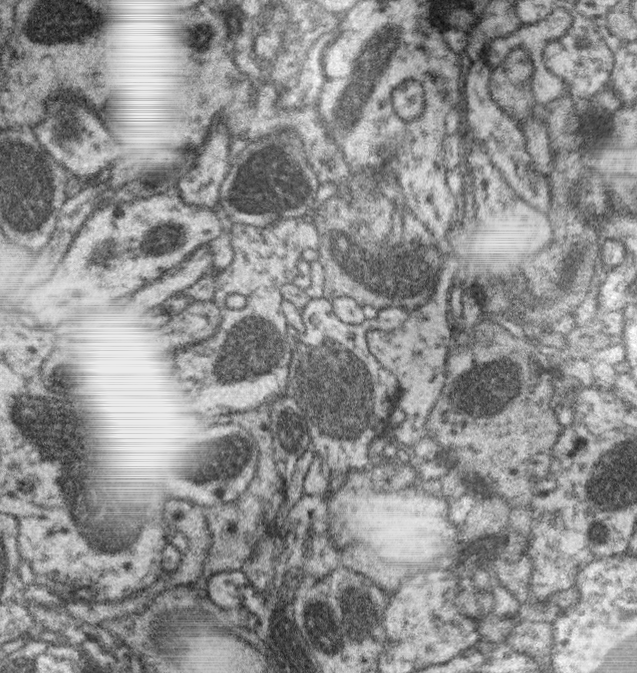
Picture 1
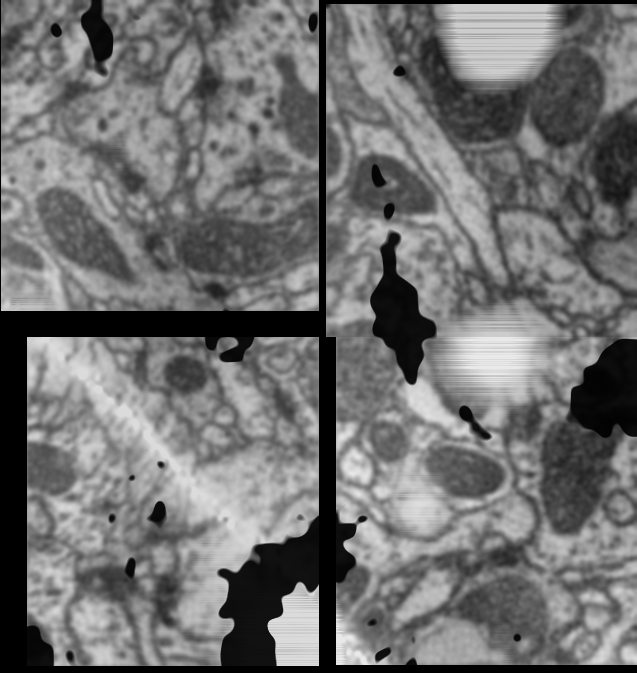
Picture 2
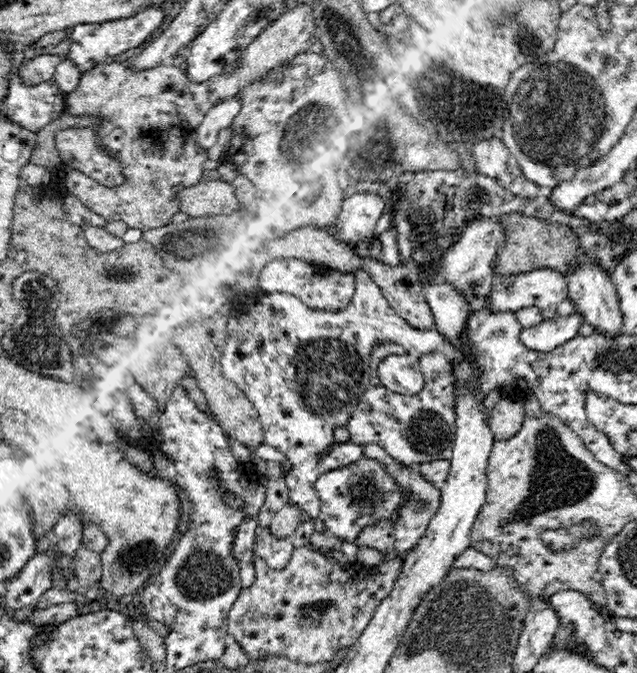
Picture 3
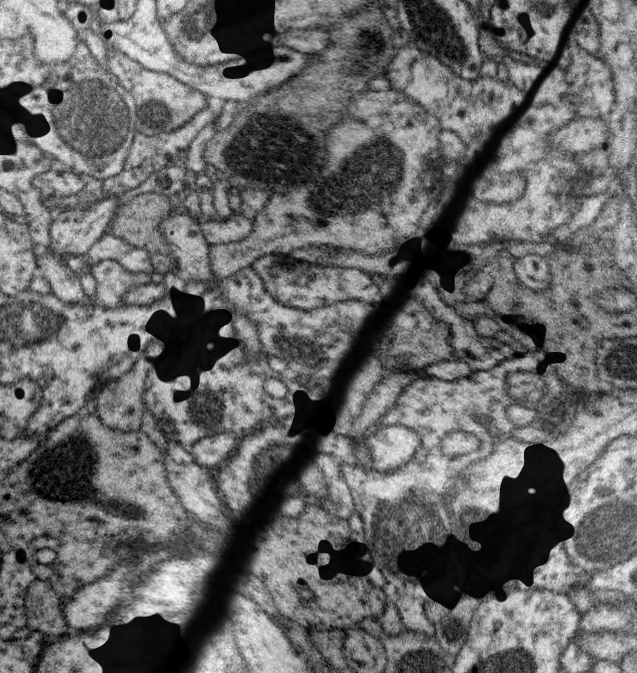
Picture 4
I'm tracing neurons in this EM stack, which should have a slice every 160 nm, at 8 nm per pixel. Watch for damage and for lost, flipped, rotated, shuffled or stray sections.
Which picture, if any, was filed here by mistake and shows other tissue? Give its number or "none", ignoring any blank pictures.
none

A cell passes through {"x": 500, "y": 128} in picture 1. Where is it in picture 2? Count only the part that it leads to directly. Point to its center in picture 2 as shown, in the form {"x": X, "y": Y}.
{"x": 184, "y": 72}

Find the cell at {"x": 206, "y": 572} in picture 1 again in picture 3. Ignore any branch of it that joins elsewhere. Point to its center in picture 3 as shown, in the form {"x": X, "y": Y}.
{"x": 380, "y": 535}

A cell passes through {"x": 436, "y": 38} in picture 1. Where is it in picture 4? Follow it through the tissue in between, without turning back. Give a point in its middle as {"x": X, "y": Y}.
{"x": 392, "y": 171}

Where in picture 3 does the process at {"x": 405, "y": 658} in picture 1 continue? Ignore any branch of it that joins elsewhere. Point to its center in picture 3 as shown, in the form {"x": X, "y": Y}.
{"x": 194, "y": 592}

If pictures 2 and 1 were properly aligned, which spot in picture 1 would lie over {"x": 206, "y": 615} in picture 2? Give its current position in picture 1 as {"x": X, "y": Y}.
{"x": 428, "y": 646}

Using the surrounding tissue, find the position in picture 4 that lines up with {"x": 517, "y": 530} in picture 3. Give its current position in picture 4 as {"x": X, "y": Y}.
{"x": 126, "y": 527}

